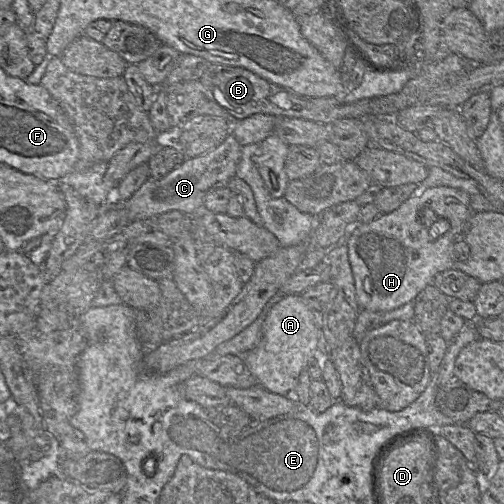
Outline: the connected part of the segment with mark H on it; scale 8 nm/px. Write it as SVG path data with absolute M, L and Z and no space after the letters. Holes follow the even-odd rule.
M447 186L421 188L421 190L407 199L398 209L389 214L381 214L375 220L355 224L344 239L348 247L348 259L354 278L357 302L361 309L387 312L408 302L414 301L416 296L433 282L436 274L454 269L453 247L455 242L465 232L467 223L473 215L469 195L463 190ZM425 208L431 209L438 218L447 219L450 229L434 239L429 229L420 222L419 214Z

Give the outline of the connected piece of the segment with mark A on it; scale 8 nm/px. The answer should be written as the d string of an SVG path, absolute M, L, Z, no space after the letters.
M285 295L270 308L263 322L261 338L257 346L243 355L237 355L244 359L259 386L282 396L294 395L294 389L301 371L307 368L310 360L318 355L321 328L318 325L317 314L320 313L311 310L301 295Z

